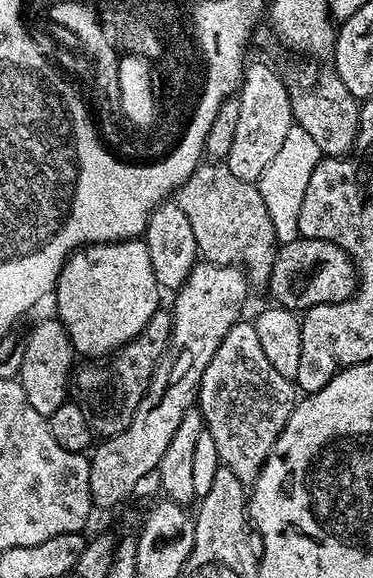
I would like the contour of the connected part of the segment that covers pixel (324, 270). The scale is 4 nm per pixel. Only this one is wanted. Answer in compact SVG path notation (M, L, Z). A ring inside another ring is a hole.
M294 237L294 242L286 241L277 251L277 259L271 268L267 293L273 297L276 305L294 312L304 312L319 304L335 304L353 297L357 291L357 265L343 248L331 244L327 240Z

